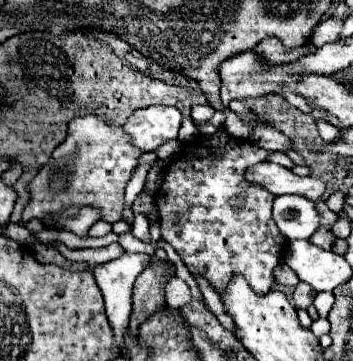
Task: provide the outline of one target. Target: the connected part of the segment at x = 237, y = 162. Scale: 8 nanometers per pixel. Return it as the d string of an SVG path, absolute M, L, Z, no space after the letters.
M219 128L211 136L197 136L195 142L187 144L181 154L163 168L163 182L155 192L161 238L177 251L193 276L203 276L217 292L225 292L231 278L241 274L257 294L267 294L275 282L273 268L283 262L287 240L281 232L277 232L269 212L275 194L259 184L249 184L243 176L247 168L269 160L269 154L269 150L263 150L247 140L237 140L225 128Z

